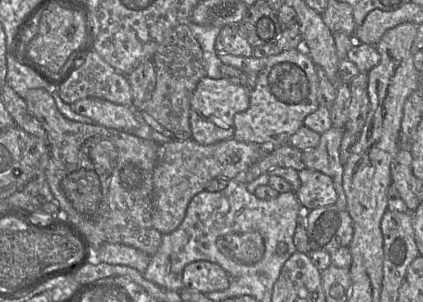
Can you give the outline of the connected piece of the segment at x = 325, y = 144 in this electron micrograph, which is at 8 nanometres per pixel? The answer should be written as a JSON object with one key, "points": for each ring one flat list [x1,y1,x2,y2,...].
{"points":[[331,127,320,136,317,147,302,150,302,162,308,169,320,171,333,180,337,193,336,205,347,209,347,199,343,188,344,165,340,159,340,143,344,128]]}

